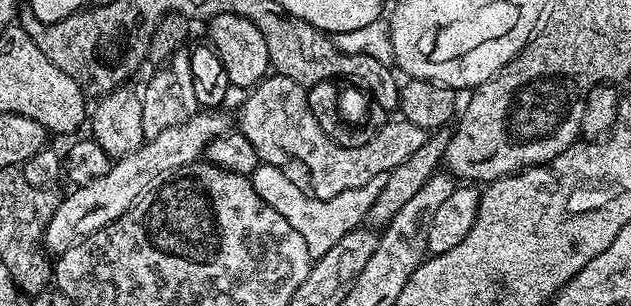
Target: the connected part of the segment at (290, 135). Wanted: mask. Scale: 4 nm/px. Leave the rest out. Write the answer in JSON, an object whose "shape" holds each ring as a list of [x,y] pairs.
{"shape":[[[278,74],[268,75],[260,84],[246,93],[247,101],[239,112],[238,131],[264,157],[275,158],[278,152],[284,152],[295,160],[300,160],[311,175],[309,192],[316,200],[328,200],[345,190],[357,190],[378,176],[387,176],[391,169],[401,166],[425,145],[428,129],[413,126],[413,122],[402,118],[391,120],[380,132],[376,131],[364,144],[354,144],[351,148],[338,144],[327,136],[319,125],[312,97],[308,89],[295,84],[293,78]]]}

